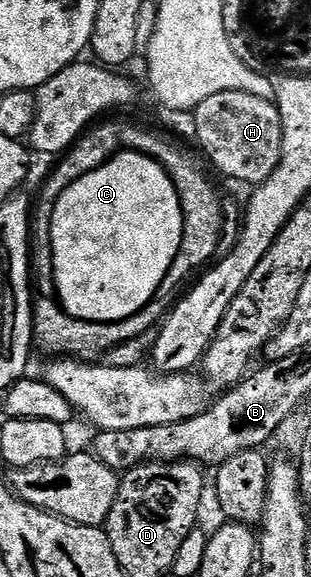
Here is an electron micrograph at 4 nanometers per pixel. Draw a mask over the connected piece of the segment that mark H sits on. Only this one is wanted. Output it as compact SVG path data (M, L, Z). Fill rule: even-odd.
M220 92L192 112L196 136L211 162L226 176L248 186L262 185L282 160L283 122L278 107L246 92Z

